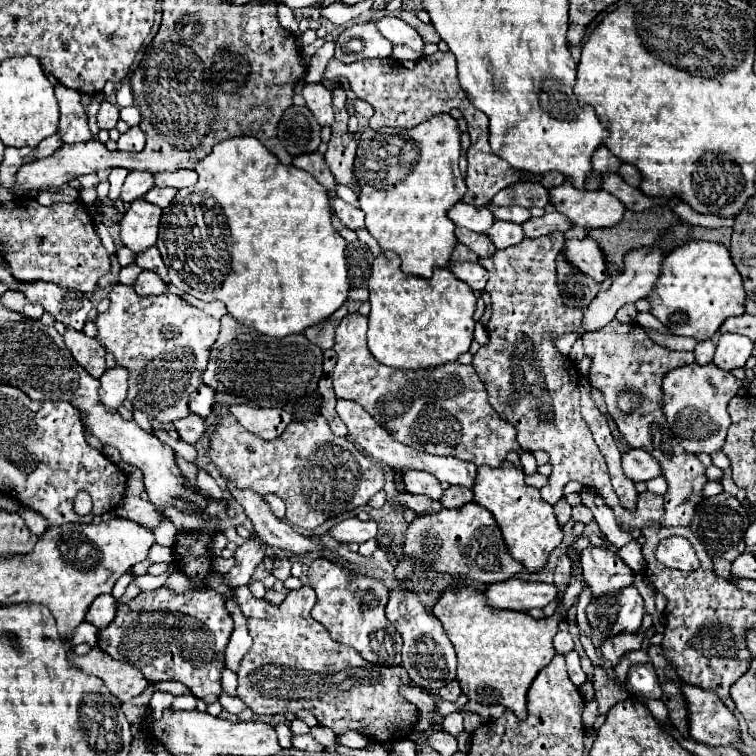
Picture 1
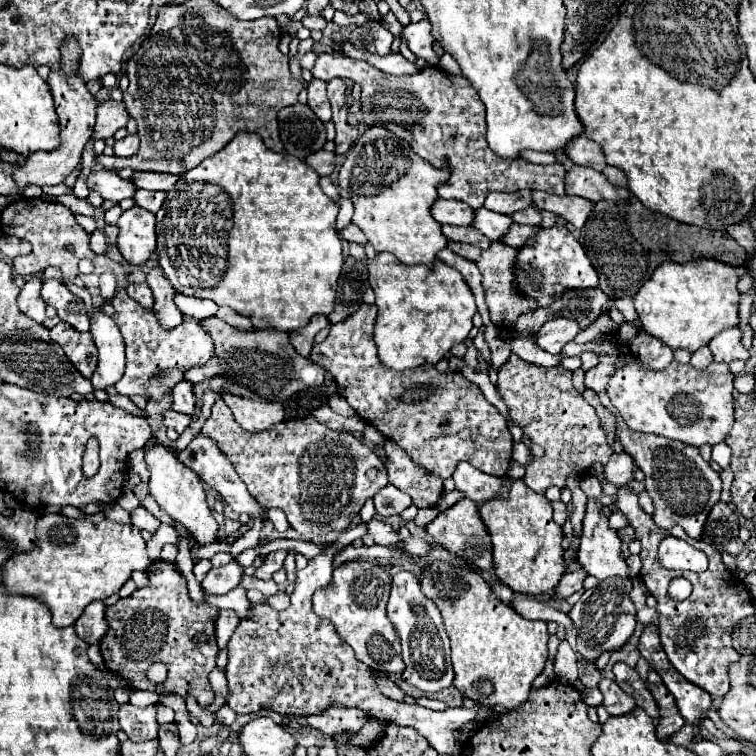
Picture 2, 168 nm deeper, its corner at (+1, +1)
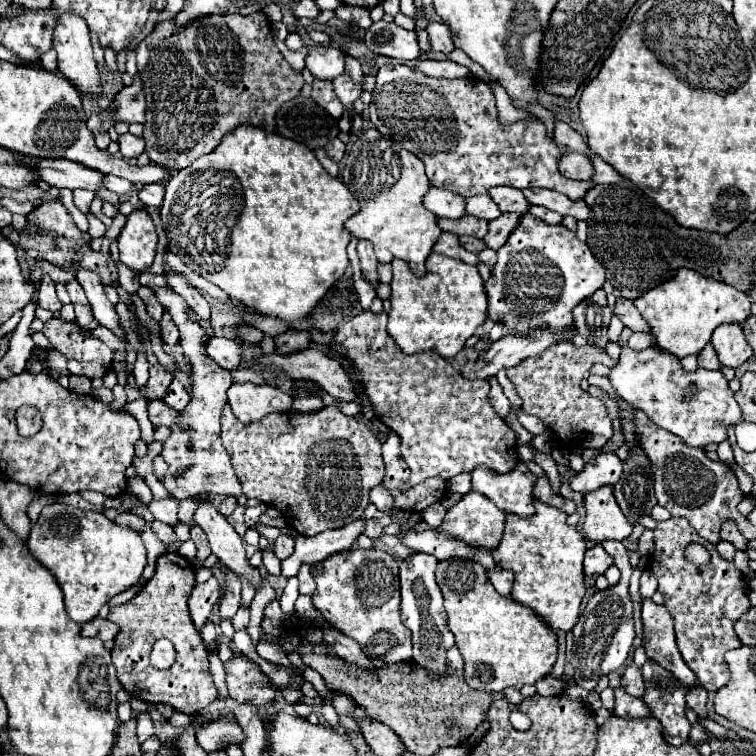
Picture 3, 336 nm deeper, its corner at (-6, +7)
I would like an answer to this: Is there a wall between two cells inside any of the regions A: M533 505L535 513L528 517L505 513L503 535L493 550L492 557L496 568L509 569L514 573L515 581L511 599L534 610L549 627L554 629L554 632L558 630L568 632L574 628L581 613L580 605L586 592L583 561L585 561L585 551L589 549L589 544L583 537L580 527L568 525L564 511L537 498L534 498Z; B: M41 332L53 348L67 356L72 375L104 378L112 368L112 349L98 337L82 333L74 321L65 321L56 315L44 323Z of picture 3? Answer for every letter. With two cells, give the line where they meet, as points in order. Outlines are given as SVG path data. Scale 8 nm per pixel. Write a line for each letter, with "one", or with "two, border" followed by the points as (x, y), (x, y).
A: one
B: one

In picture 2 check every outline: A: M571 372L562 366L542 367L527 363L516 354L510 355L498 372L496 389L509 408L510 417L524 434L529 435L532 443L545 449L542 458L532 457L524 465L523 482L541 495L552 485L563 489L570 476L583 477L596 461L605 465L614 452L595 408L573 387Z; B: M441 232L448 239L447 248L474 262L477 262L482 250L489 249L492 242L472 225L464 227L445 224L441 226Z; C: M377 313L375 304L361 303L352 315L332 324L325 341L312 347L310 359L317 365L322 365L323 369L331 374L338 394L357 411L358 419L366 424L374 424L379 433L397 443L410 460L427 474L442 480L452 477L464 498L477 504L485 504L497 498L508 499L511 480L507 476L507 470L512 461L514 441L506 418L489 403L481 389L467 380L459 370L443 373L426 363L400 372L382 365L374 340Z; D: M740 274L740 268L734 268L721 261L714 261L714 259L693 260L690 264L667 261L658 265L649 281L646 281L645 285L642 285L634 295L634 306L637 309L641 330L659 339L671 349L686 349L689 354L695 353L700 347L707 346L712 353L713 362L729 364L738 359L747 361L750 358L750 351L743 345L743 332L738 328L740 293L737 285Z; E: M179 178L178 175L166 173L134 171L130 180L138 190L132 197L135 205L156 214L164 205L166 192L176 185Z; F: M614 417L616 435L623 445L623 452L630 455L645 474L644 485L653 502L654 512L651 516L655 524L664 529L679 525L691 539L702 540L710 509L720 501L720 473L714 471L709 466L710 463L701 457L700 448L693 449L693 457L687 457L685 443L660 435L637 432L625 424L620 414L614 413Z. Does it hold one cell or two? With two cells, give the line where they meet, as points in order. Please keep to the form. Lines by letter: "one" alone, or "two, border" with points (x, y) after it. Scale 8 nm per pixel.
A: one
B: two, border (448, 242), (468, 242), (481, 250)
C: two, border (452, 476), (456, 466), (462, 461), (469, 462), (486, 473), (506, 476)
D: two, border (737, 327), (723, 328), (705, 345)
E: two, border (138, 190), (143, 188), (163, 190), (165, 192)
F: one

